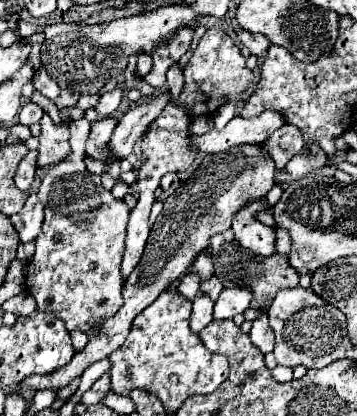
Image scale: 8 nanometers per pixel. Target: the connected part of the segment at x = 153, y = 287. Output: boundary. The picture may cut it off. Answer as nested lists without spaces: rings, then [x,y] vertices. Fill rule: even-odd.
[[[262,144],[232,146],[232,150],[226,150],[224,154],[206,154],[202,164],[192,172],[192,176],[186,182],[182,182],[170,196],[166,196],[164,208],[156,218],[154,226],[150,228],[150,238],[140,258],[140,266],[136,266],[128,282],[124,282],[122,308],[112,318],[104,318],[104,330],[100,330],[100,334],[90,334],[84,350],[76,352],[68,364],[64,364],[60,370],[52,374],[44,376],[32,374],[30,378],[24,378],[24,382],[20,382],[20,392],[62,390],[74,378],[80,378],[80,374],[92,362],[98,362],[116,348],[120,348],[130,332],[132,320],[148,304],[152,304],[154,298],[162,294],[172,280],[188,272],[192,258],[210,244],[210,238],[214,234],[230,228],[232,218],[240,210],[240,206],[244,206],[248,200],[266,196],[272,184],[274,184],[274,160],[264,152]]]

